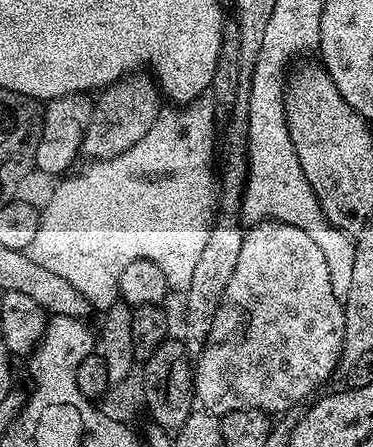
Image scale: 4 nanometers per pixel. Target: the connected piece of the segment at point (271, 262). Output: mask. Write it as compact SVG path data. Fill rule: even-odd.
M262 220L243 235L235 274L223 290L219 310L211 322L211 334L195 360L193 391L204 411L215 417L240 408L254 408L270 414L296 409L300 400L308 401L313 391L342 363L341 347L345 333L345 305L335 294L331 270L323 250L303 234L299 226L278 220Z

